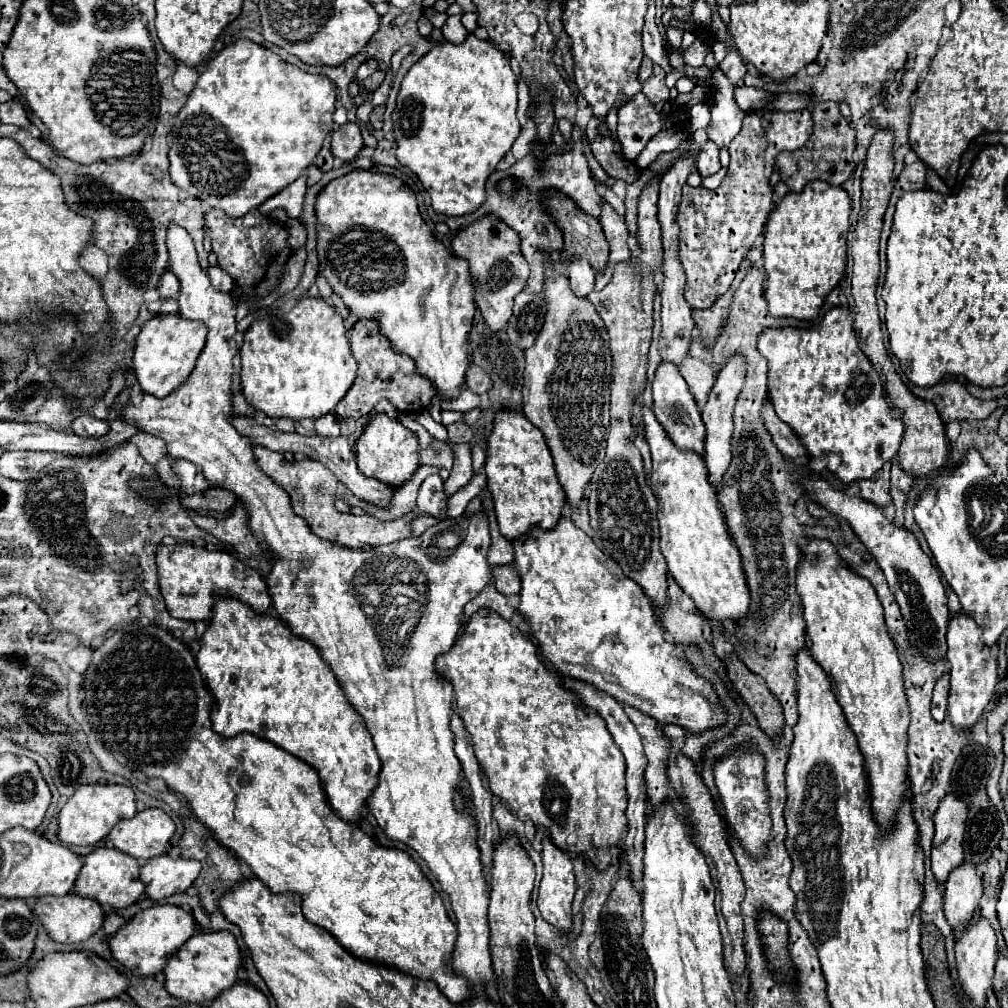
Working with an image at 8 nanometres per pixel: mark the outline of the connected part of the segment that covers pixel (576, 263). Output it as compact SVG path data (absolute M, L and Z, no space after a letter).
M579 257L571 259L569 279L571 279L571 287L575 295L581 295L581 297L589 295L595 287L595 271L591 269L587 259L579 259Z

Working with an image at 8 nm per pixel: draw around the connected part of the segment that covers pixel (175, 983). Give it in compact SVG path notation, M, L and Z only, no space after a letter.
M229 931L195 933L167 961L167 965L163 969L163 973L165 973L165 989L177 999L207 1007L221 991L229 989L235 983L239 963L241 963L239 947L237 947L235 937Z

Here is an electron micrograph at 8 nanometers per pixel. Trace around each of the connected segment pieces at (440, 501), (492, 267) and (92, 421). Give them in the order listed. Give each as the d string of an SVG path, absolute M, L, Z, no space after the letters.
M431 475L423 481L417 497L417 507L421 513L427 513L437 519L445 519L447 511L447 495L443 487L443 479L439 475Z
M483 217L457 233L453 239L453 251L457 257L469 261L471 277L475 279L475 301L483 313L485 323L493 331L505 329L513 311L515 295L523 291L529 277L529 265L521 253L519 235L511 231L503 221Z
M85 413L85 415L79 415L79 417L73 419L71 429L73 429L73 433L79 435L79 437L101 437L101 435L107 433L109 425L107 425L107 421L95 419L95 417L91 417L89 413Z

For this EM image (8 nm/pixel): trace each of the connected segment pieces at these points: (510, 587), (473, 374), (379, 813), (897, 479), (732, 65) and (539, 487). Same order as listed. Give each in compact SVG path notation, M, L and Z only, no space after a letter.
M509 565L499 567L499 577L493 579L493 585L501 595L519 595L519 575Z
M471 365L467 369L467 381L465 385L473 391L473 393L487 393L491 389L491 379L487 377L487 373L483 373L483 369L479 369L479 365Z
M171 225L167 231L167 249L169 249L169 271L177 275L181 283L179 291L179 313L185 319L199 319L207 325L207 343L197 359L195 371L187 381L175 389L165 399L145 395L139 405L125 403L129 399L129 387L117 397L115 415L123 415L127 421L143 429L145 433L165 439L167 451L171 457L183 457L193 461L203 469L207 481L215 483L219 489L233 491L249 509L249 527L253 535L265 543L271 553L277 557L269 577L269 595L273 599L273 609L279 617L311 641L323 661L335 673L339 687L343 689L351 707L363 717L365 727L373 737L373 745L381 759L379 785L373 795L367 799L369 811L375 815L379 827L387 833L389 839L401 841L415 849L421 859L429 865L441 889L449 895L451 907L457 917L457 941L453 949L453 967L459 975L467 977L471 983L483 985L493 983L495 973L491 967L491 949L489 949L489 923L487 923L487 881L483 877L483 865L477 849L477 825L473 813L467 809L459 813L453 805L453 795L457 787L465 787L461 763L453 751L453 733L449 729L453 687L451 683L437 673L435 659L447 653L459 635L463 607L475 599L481 589L491 581L491 565L487 561L487 551L491 547L491 537L487 533L487 515L481 509L479 513L457 519L447 519L439 525L429 527L421 537L395 541L389 545L375 547L371 551L353 551L329 541L319 539L311 533L303 517L297 517L291 509L291 499L279 485L275 485L263 471L259 471L253 459L253 443L247 437L241 437L231 425L231 377L233 377L233 357L237 355L235 345L235 299L231 293L217 291L207 273L197 263L197 253L193 247L191 235Z
M893 457L891 463L893 463L891 465L891 497L893 497L893 503L897 507L897 517L893 519L893 523L903 527L903 509L905 509L907 493L913 485L913 477L901 469L897 457Z
M735 47L729 49L729 53L727 53L727 57L721 61L719 69L725 73L725 77L727 77L733 85L737 85L739 79L743 79L745 73L747 73L747 67L745 67L745 63L743 63L743 59L741 59L741 55L737 53Z
M499 411L495 415L493 433L487 439L487 489L493 495L495 515L501 533L513 541L533 527L553 529L563 515L563 505L567 497L559 485L553 457L545 443L543 433L531 425L523 413Z

